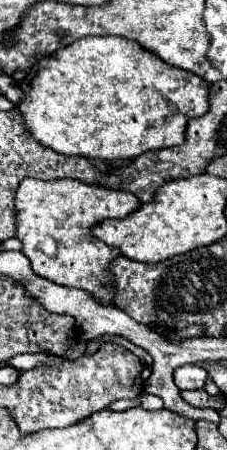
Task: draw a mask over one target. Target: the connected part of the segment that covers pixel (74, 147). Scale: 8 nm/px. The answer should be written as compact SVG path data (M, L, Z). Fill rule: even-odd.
M86 37L66 49L40 59L34 77L22 83L24 99L18 103L28 131L46 147L64 155L82 155L98 159L134 159L152 149L182 145L186 123L202 117L208 105L210 85L188 71L166 65L152 51L124 37Z

